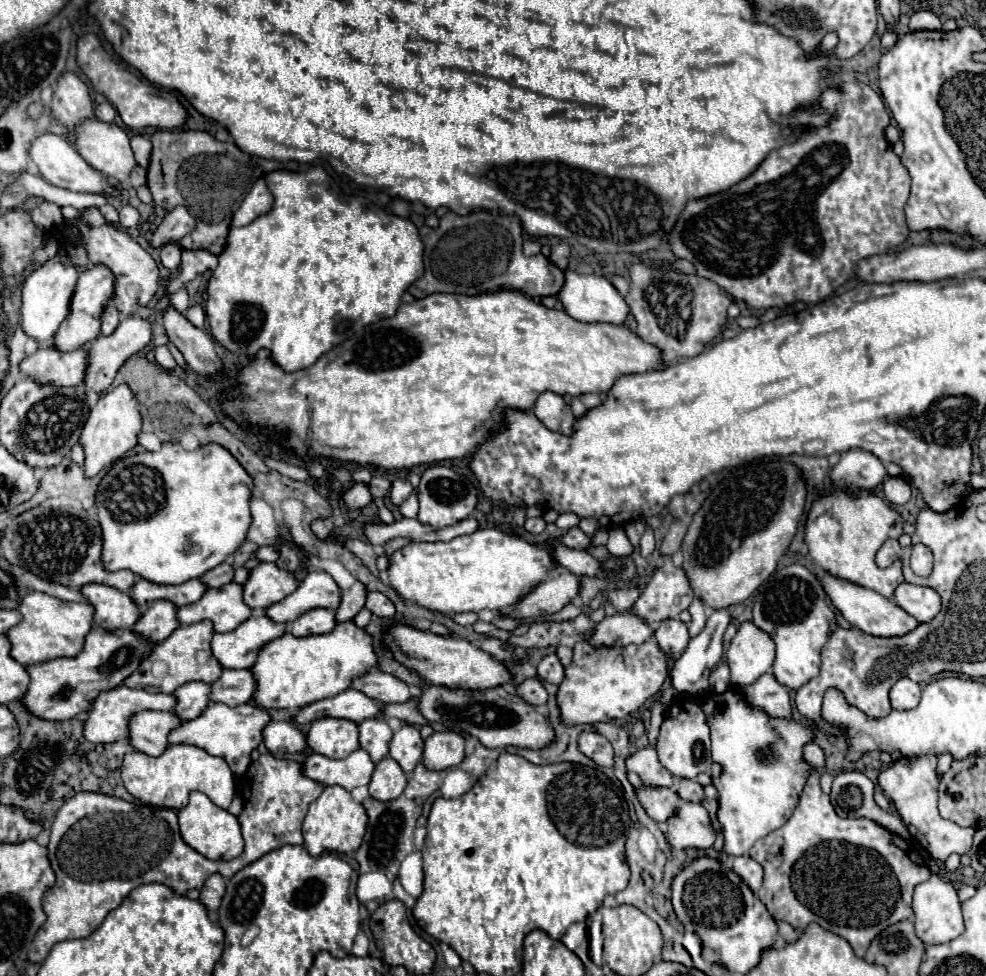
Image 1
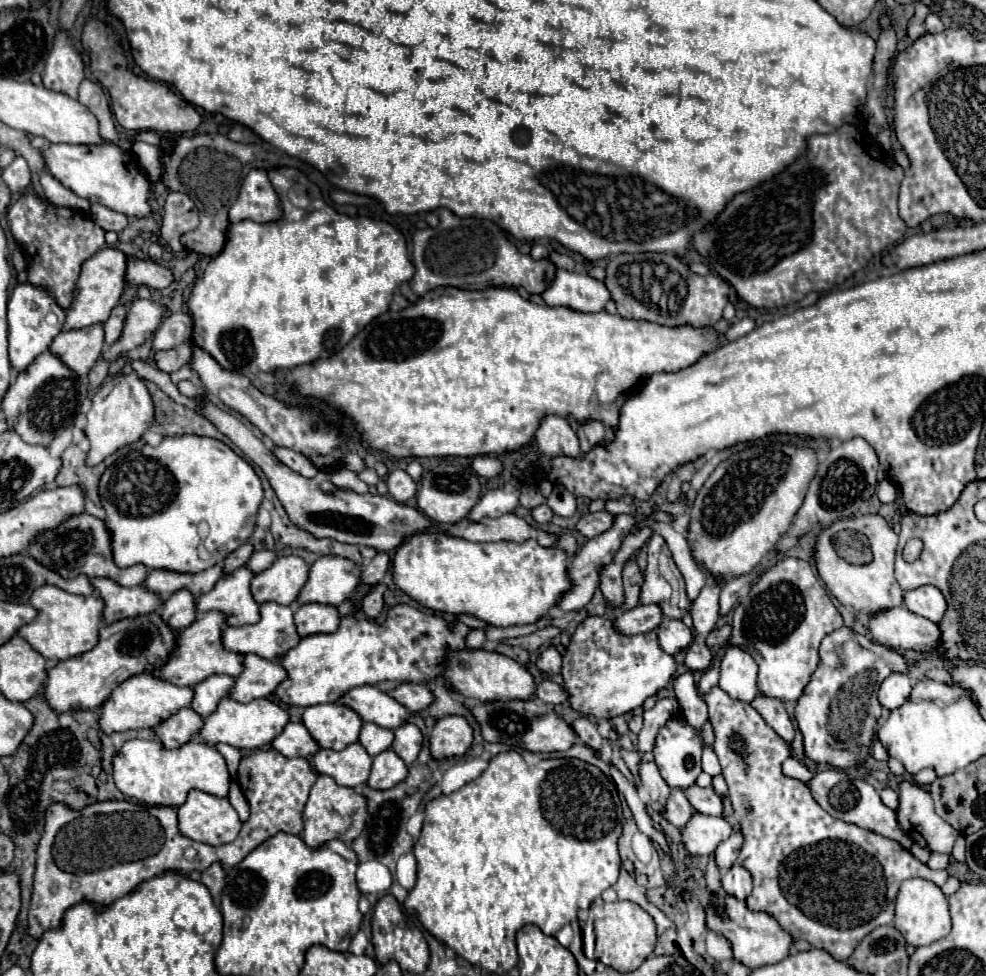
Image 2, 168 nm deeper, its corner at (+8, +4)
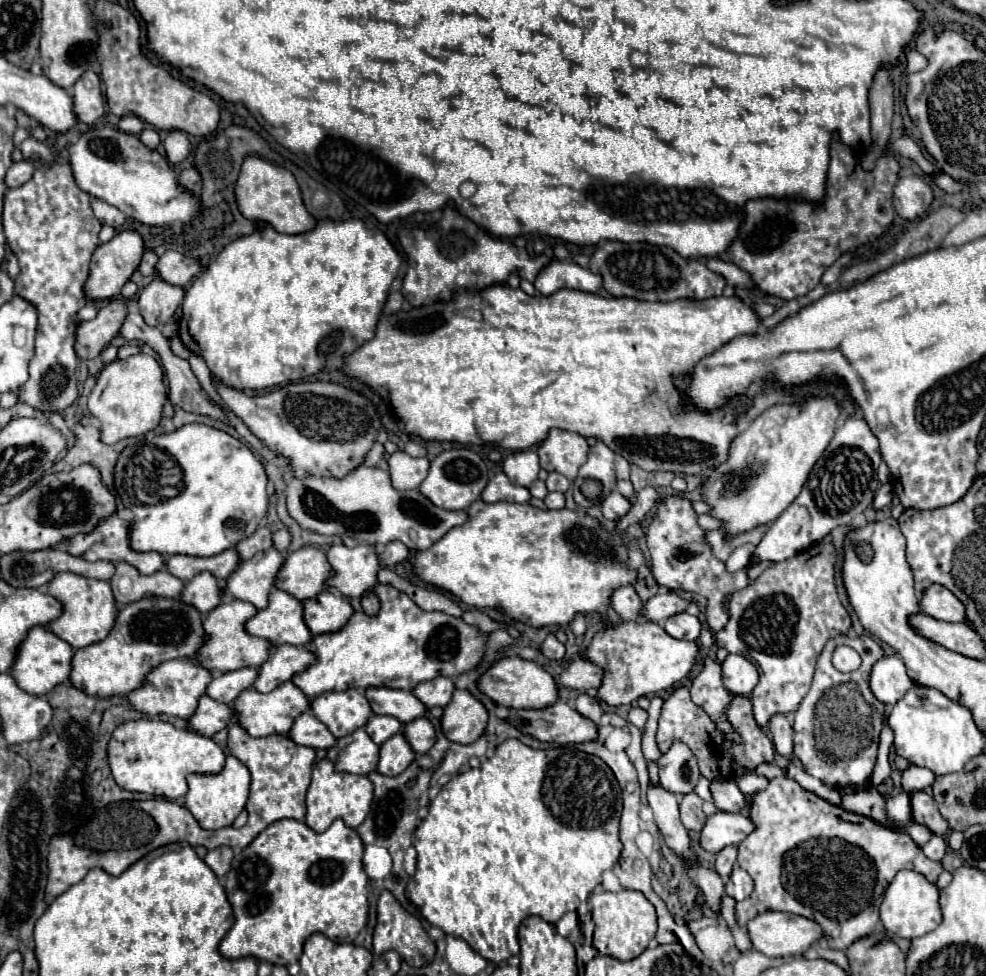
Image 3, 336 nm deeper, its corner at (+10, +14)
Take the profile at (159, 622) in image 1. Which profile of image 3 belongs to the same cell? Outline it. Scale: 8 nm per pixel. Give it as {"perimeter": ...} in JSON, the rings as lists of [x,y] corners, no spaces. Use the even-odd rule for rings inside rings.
{"perimeter":[[[200,572],[190,582],[186,582],[182,592],[182,602],[196,606],[204,616],[214,610],[222,602],[224,588],[220,580],[214,578],[210,572]]]}

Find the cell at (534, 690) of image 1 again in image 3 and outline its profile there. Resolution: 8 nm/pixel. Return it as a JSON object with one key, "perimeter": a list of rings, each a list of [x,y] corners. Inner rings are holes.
{"perimeter":[[[576,660],[566,668],[560,676],[560,684],[566,688],[576,688],[576,690],[590,690],[602,686],[604,670],[592,662],[586,660]]]}

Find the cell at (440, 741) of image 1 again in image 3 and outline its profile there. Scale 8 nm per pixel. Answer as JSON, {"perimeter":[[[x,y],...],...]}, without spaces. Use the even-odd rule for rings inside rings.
{"perimeter":[[[456,690],[450,704],[444,708],[442,732],[458,744],[476,742],[488,724],[488,710],[468,690]]]}

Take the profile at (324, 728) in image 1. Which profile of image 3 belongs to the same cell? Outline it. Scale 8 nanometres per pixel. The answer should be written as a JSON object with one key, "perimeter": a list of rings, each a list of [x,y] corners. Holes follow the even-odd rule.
{"perimeter":[[[344,690],[312,698],[312,714],[324,722],[336,738],[342,738],[362,728],[372,716],[372,710],[364,692]]]}

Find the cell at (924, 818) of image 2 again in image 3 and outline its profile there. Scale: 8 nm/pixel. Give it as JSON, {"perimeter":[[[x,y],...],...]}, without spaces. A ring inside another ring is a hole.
{"perimeter":[[[916,792],[910,802],[912,802],[912,818],[914,818],[914,822],[930,828],[934,834],[948,832],[948,824],[942,818],[942,814],[938,812],[938,806],[932,800],[932,796],[928,796],[926,792]]]}

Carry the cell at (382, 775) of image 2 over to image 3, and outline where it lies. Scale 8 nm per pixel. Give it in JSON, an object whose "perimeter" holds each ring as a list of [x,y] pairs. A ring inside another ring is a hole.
{"perimeter":[[[398,732],[380,746],[378,772],[386,774],[386,776],[396,776],[396,774],[404,772],[412,760],[414,760],[414,750],[408,744],[406,736],[402,732]]]}

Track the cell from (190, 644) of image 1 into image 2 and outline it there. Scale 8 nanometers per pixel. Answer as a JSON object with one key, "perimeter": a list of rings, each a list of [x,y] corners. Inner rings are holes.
{"perimeter":[[[206,612],[200,614],[188,628],[176,634],[176,648],[168,656],[168,660],[154,672],[152,676],[160,680],[168,680],[176,686],[194,686],[202,682],[206,676],[212,674],[226,674],[238,676],[242,672],[242,654],[234,654],[222,648],[222,628],[224,628],[224,614],[222,612]]]}

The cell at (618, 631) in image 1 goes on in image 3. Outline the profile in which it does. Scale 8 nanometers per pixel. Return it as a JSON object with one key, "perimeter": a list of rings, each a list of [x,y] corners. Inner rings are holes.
{"perimeter":[[[660,592],[656,594],[654,598],[650,598],[644,608],[642,608],[642,614],[644,618],[652,620],[652,622],[658,622],[662,624],[666,618],[674,616],[674,614],[680,614],[688,608],[688,600],[678,594],[678,592]]]}

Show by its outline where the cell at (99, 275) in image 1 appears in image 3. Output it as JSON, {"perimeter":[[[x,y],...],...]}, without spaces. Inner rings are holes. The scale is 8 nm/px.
{"perimeter":[[[122,230],[110,242],[100,244],[92,254],[90,276],[88,276],[86,286],[84,286],[86,296],[90,300],[108,300],[108,298],[118,296],[122,286],[130,280],[132,272],[138,268],[142,254],[144,254],[144,240],[136,230]]]}

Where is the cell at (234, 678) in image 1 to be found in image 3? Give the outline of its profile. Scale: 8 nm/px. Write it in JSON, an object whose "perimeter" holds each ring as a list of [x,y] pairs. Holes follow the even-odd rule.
{"perimeter":[[[292,644],[274,646],[270,650],[268,662],[264,662],[260,666],[254,688],[258,692],[272,692],[280,684],[284,684],[284,682],[292,680],[296,674],[304,672],[314,662],[316,662],[316,658],[306,646],[292,646]]]}

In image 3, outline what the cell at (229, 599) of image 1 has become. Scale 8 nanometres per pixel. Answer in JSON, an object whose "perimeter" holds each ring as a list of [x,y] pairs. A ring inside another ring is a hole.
{"perimeter":[[[270,548],[266,552],[258,552],[254,558],[250,560],[244,560],[238,570],[224,582],[224,596],[234,596],[238,600],[244,600],[244,602],[250,602],[254,604],[258,610],[266,608],[268,606],[268,594],[270,590],[274,588],[274,582],[276,582],[276,574],[278,570],[282,568],[284,564],[284,554],[276,548]]]}

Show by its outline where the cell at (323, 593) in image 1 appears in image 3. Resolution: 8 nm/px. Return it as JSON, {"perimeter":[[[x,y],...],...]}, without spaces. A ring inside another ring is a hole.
{"perimeter":[[[338,544],[332,546],[326,556],[336,572],[334,578],[328,580],[328,586],[338,588],[338,592],[350,598],[360,598],[364,592],[374,588],[378,570],[382,568],[376,546],[358,544],[348,548]]]}

